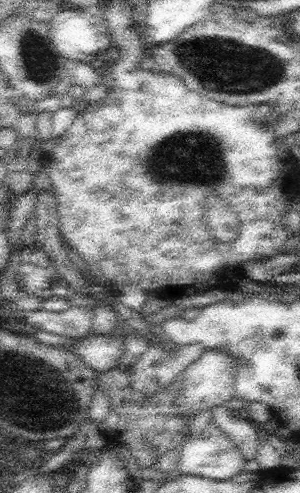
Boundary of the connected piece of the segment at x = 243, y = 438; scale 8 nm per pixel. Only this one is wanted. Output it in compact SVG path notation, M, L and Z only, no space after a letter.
M223 404L211 410L213 422L221 432L225 432L239 450L243 450L243 456L247 460L257 458L257 448L259 448L259 438L257 438L257 424L251 422L243 412L235 414L231 404Z

